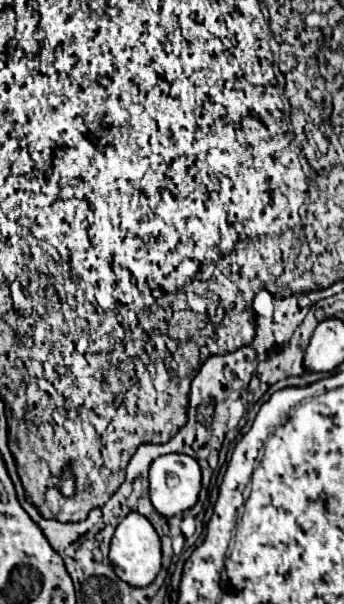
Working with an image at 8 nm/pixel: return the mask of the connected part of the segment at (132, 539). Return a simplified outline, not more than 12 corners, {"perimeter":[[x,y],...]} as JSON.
{"perimeter":[[131,512],[115,530],[109,560],[133,588],[161,570],[151,522]]}

